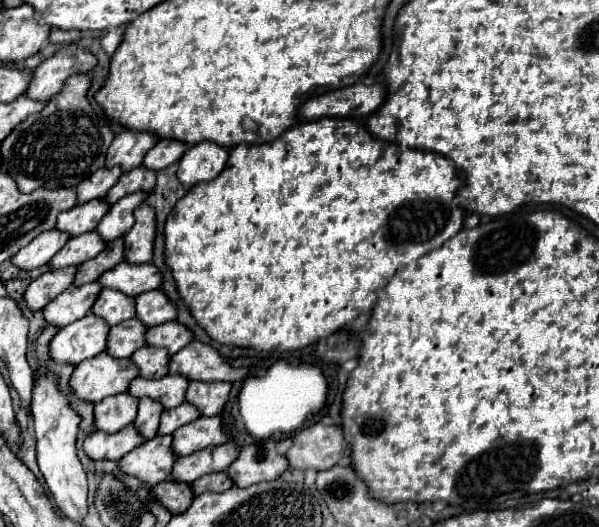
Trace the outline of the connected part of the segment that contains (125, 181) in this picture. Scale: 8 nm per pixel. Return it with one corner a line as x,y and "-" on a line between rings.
138,166
126,174
120,176
120,180
112,186
112,190
104,196
104,202
108,206
112,206
114,202
118,202
120,198
124,198
126,194
132,194
132,192
152,192
156,188
156,174

